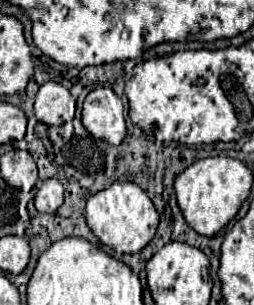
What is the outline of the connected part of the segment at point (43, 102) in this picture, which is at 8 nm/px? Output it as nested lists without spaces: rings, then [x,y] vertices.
[[[55,81],[41,85],[35,99],[35,117],[45,125],[63,125],[69,117],[71,93]]]

